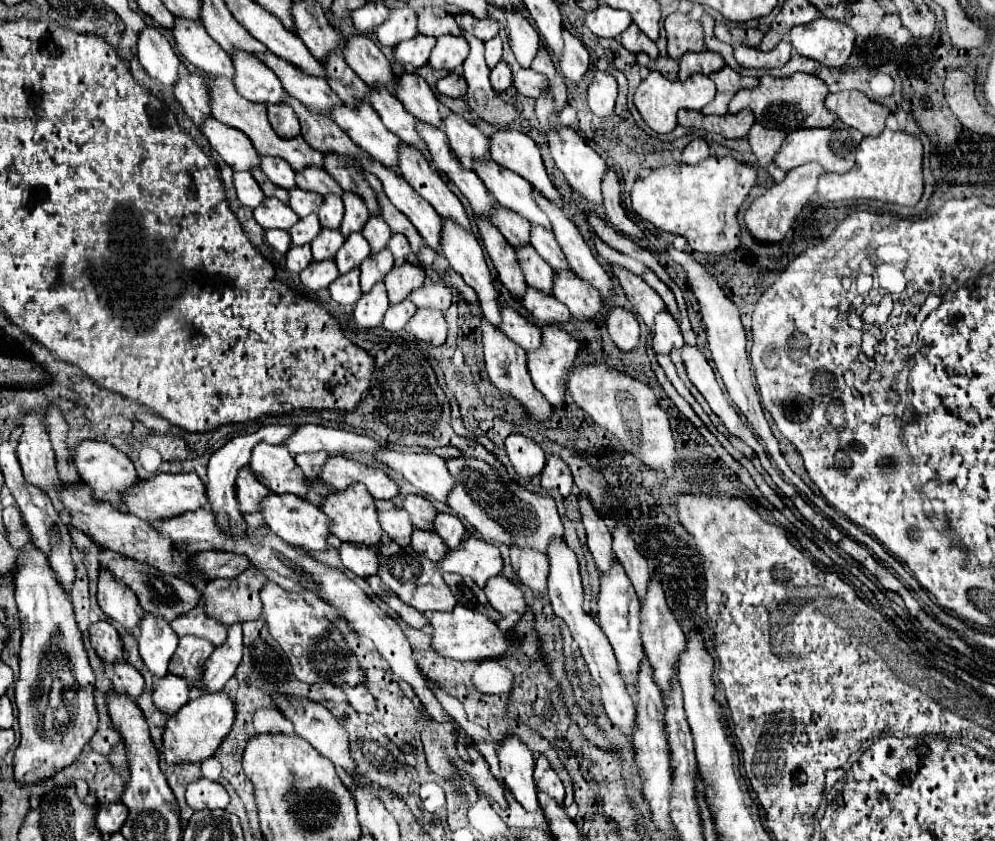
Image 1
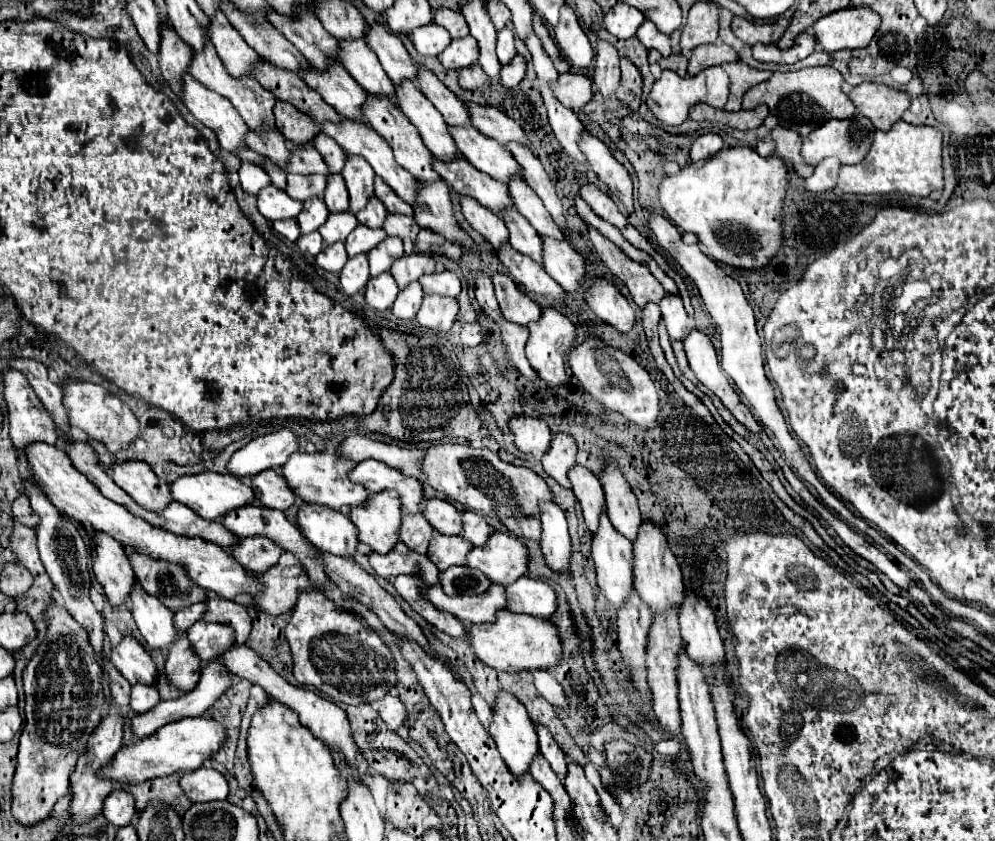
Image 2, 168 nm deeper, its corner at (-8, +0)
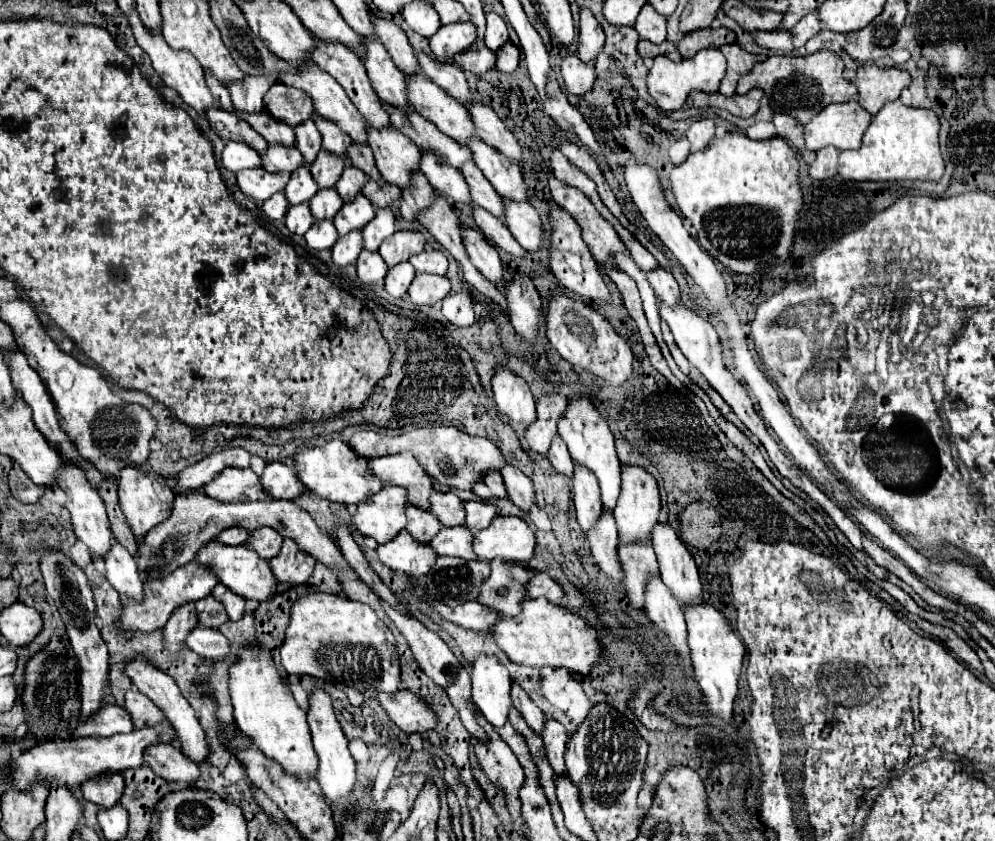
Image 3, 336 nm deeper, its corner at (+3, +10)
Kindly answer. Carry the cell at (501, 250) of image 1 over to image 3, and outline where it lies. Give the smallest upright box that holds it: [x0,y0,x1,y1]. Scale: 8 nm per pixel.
[420,151,472,205]

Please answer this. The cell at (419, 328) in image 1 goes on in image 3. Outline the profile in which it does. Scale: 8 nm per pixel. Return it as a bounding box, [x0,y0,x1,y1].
[408,273,450,305]

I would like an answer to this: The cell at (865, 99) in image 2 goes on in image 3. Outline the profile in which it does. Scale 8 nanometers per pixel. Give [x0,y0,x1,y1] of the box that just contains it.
[854,65,910,115]

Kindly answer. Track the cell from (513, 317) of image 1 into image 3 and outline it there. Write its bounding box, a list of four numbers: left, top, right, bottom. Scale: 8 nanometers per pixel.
[464,223,502,287]

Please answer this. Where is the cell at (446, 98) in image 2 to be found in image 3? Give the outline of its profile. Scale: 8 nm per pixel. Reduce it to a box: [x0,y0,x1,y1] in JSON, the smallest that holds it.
[372,15,420,73]

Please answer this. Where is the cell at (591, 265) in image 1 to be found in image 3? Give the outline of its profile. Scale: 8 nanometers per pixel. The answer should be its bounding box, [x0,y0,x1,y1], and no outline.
[466,101,522,165]

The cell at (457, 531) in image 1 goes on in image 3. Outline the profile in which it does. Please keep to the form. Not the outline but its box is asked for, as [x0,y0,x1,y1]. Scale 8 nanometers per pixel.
[466,501,498,529]

